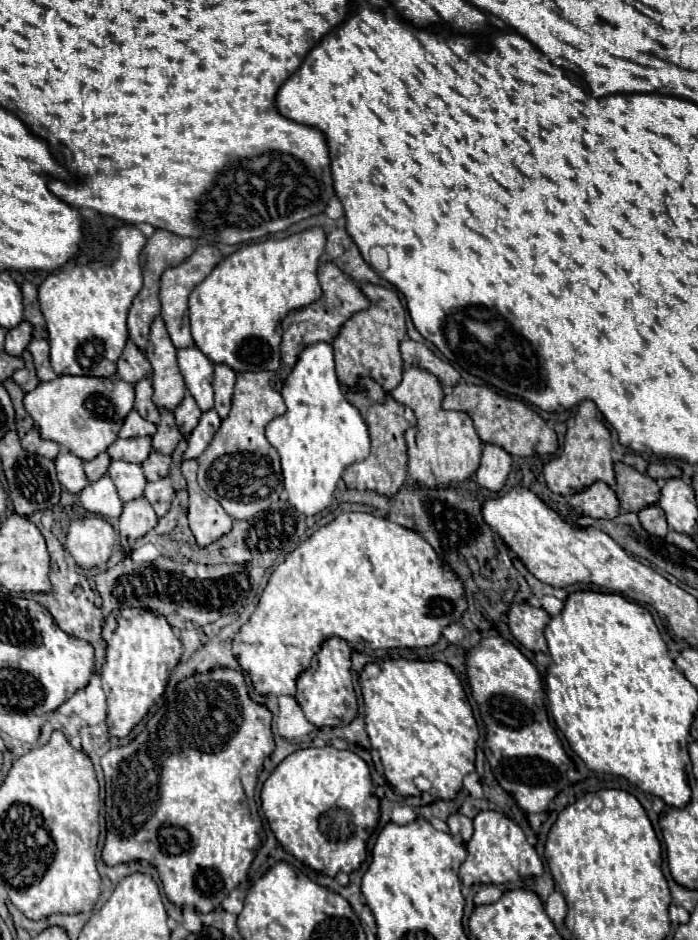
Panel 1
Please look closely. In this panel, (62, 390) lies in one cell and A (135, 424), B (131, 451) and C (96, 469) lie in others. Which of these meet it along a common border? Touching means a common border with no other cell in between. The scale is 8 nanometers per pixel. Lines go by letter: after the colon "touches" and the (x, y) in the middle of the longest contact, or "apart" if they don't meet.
A: touches (123, 421)
B: touches (110, 444)
C: touches (95, 455)

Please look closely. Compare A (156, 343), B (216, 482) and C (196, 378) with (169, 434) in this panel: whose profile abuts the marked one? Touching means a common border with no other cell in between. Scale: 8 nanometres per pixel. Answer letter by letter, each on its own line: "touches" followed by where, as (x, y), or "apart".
A: touches (167, 408)
B: apart
C: apart

